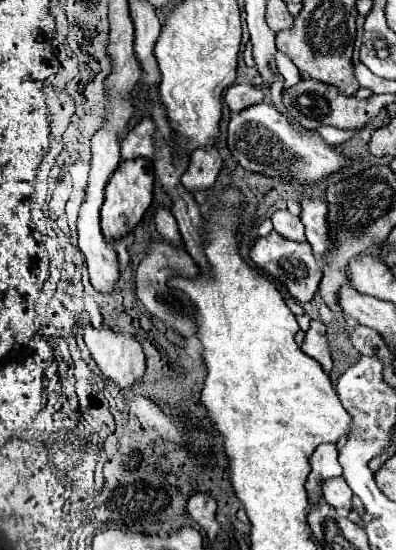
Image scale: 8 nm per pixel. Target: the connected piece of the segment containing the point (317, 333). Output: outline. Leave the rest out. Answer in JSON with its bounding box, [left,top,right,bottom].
[300,320,332,372]

